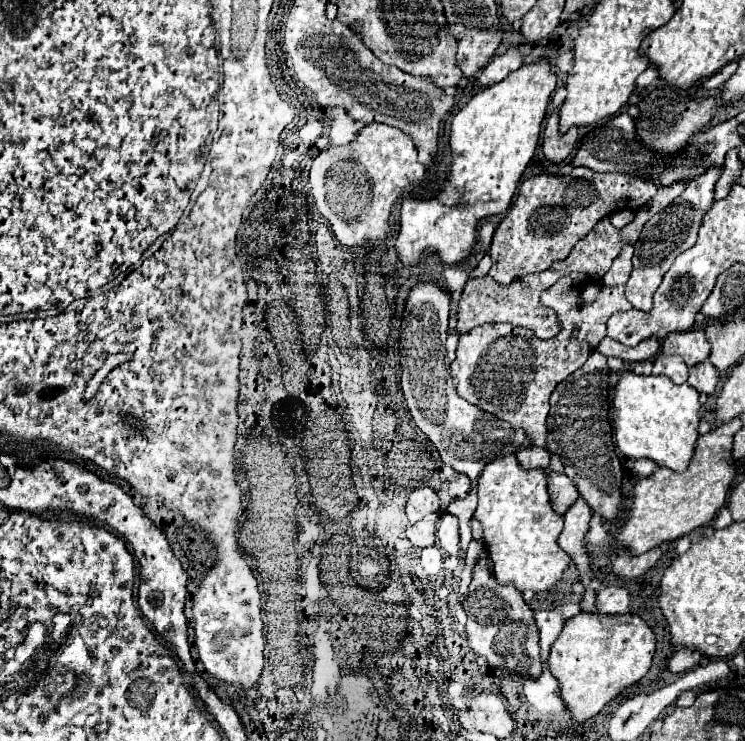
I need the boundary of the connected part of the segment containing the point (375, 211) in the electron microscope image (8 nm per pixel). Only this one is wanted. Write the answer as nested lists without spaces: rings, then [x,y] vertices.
[[[368,124],[350,144],[328,148],[326,158],[338,162],[342,174],[334,172],[334,166],[320,162],[318,156],[310,156],[310,190],[314,190],[318,214],[330,222],[330,246],[348,248],[348,262],[380,264],[380,252],[386,250],[390,240],[392,204],[424,180],[426,166],[416,160],[412,138],[386,124]]]

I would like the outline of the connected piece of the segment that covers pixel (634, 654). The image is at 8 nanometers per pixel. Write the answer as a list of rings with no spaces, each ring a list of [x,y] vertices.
[[[580,612],[566,620],[560,636],[552,644],[548,670],[560,682],[560,698],[572,722],[582,724],[594,718],[612,698],[636,684],[650,670],[654,650],[654,632],[636,614],[608,616]]]

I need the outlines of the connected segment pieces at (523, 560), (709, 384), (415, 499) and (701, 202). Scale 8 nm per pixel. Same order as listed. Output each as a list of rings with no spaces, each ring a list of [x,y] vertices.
[[[516,456],[496,458],[486,464],[482,476],[478,478],[478,508],[474,514],[484,526],[484,544],[494,562],[494,576],[500,584],[512,582],[520,592],[544,592],[556,586],[564,570],[570,564],[570,556],[558,546],[558,536],[562,532],[562,518],[552,510],[550,496],[546,490],[546,474],[540,470],[520,468]]]
[[[704,360],[702,364],[696,364],[690,368],[690,376],[688,376],[688,384],[700,392],[700,394],[712,394],[718,382],[718,370]]]
[[[420,486],[410,492],[406,500],[406,514],[412,520],[422,520],[426,514],[434,514],[440,510],[440,500],[438,494],[430,486]]]
[[[714,168],[714,170],[694,178],[678,198],[674,198],[662,212],[654,214],[644,224],[640,238],[634,244],[632,272],[630,272],[630,280],[626,282],[626,298],[630,300],[630,304],[634,308],[638,308],[642,312],[652,310],[652,296],[658,290],[662,276],[672,266],[676,256],[680,252],[688,250],[696,242],[700,218],[702,218],[702,214],[706,214],[708,206],[712,206],[712,202],[714,202],[714,184],[720,178],[720,174],[722,174],[722,168]]]

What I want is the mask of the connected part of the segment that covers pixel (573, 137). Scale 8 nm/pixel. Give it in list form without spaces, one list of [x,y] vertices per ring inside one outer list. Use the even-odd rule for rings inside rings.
[[[558,108],[554,110],[554,114],[548,118],[546,122],[546,130],[544,130],[544,142],[542,142],[542,150],[544,156],[554,162],[560,164],[564,162],[576,148],[578,142],[578,128],[570,130],[568,134],[560,134],[558,132]]]

